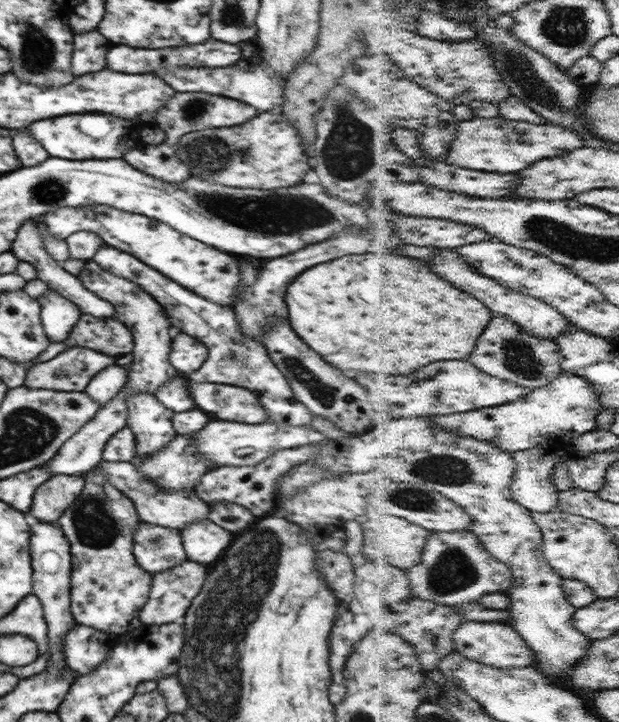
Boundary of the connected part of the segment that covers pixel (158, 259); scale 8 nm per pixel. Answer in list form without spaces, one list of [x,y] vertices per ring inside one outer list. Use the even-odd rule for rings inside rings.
[[[91,204],[85,207],[60,207],[47,212],[41,221],[46,224],[51,235],[59,239],[65,239],[80,230],[95,232],[106,245],[129,253],[198,296],[204,296],[206,300],[213,300],[222,306],[234,307],[233,299],[242,283],[235,256],[183,235],[158,219],[122,212],[111,206]]]

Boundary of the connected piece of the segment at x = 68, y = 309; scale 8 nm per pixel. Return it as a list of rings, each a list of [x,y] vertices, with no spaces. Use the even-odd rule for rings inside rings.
[[[48,290],[48,295],[38,299],[41,306],[42,329],[52,342],[62,342],[82,316],[81,310],[58,291]]]

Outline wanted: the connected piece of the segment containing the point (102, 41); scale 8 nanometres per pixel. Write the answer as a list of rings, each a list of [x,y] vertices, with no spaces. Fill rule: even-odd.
[[[100,28],[73,37],[72,72],[76,76],[106,68],[106,52],[110,42],[98,32]]]

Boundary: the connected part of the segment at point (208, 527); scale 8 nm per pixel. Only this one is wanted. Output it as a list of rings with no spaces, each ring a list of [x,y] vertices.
[[[208,518],[187,525],[180,532],[187,560],[200,564],[215,564],[224,550],[232,544],[232,534]]]

